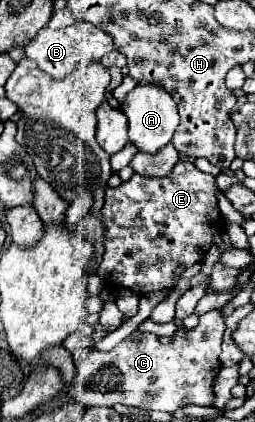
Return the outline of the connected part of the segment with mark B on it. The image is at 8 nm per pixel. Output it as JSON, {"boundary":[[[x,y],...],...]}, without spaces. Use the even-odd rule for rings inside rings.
{"boundary":[[[76,22],[72,26],[66,26],[62,30],[52,30],[48,26],[44,26],[26,46],[24,52],[30,60],[34,60],[38,64],[40,70],[44,70],[46,74],[54,76],[54,78],[64,78],[66,74],[72,72],[72,68],[76,64],[88,64],[88,62],[98,62],[104,54],[108,54],[114,48],[112,38],[96,28],[90,22]]]}

